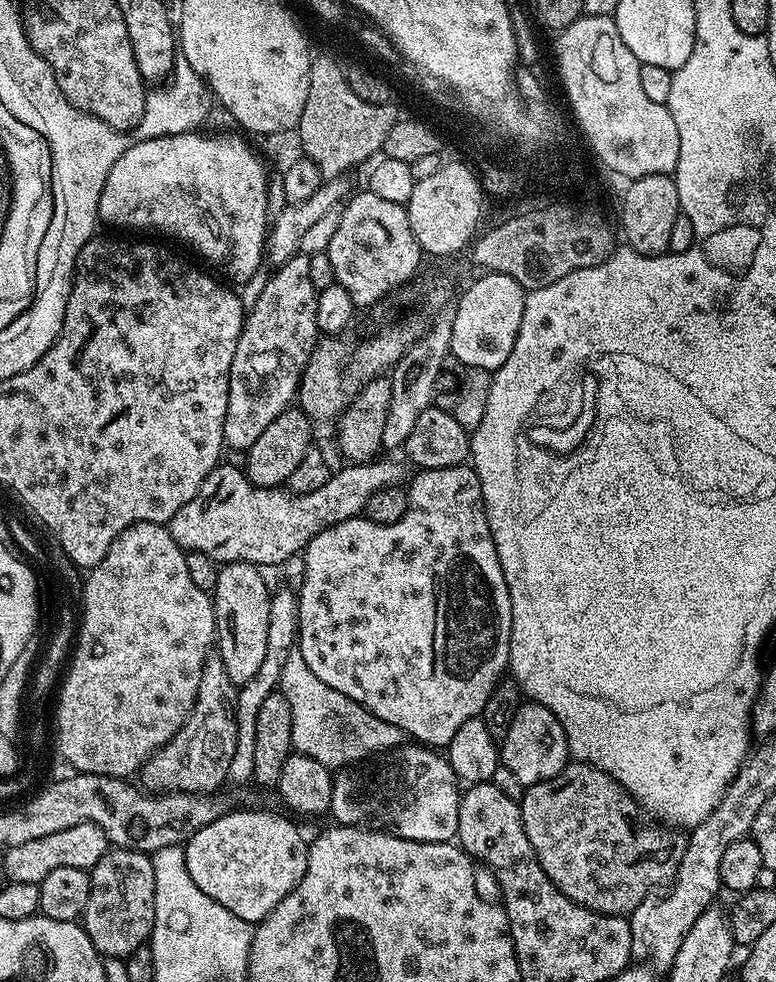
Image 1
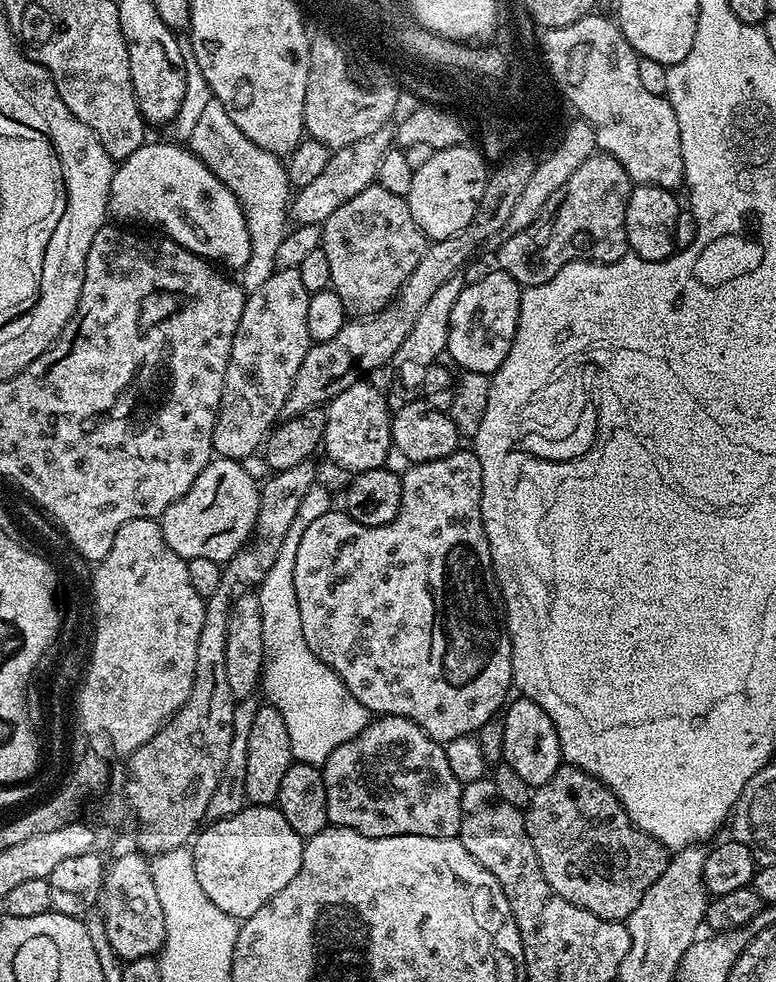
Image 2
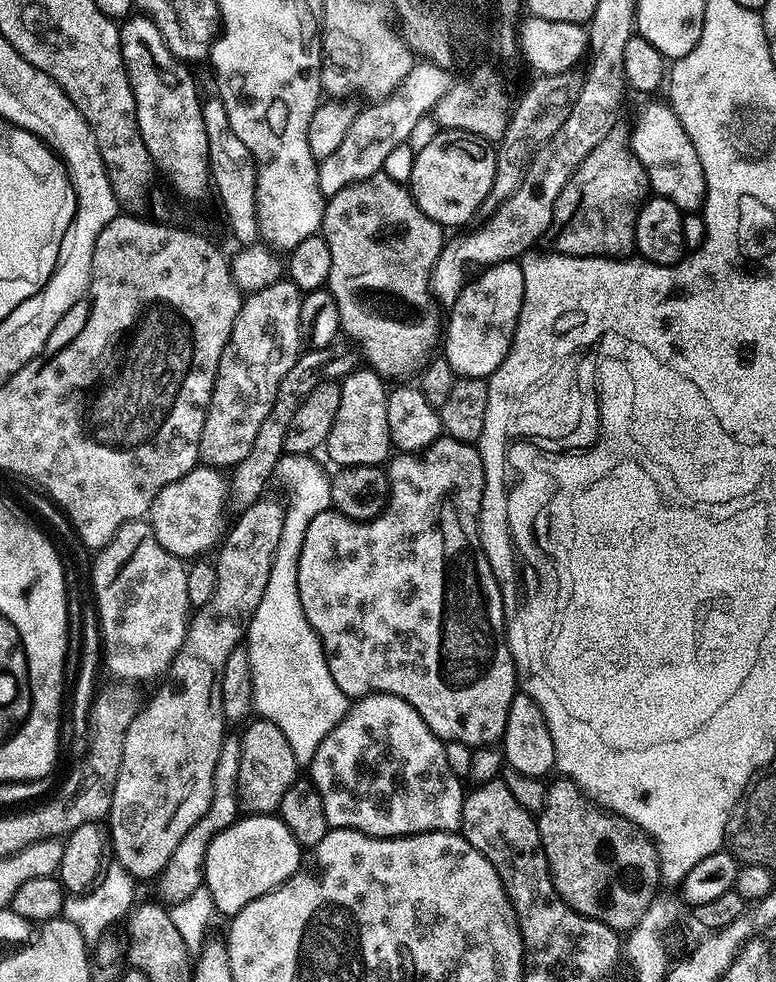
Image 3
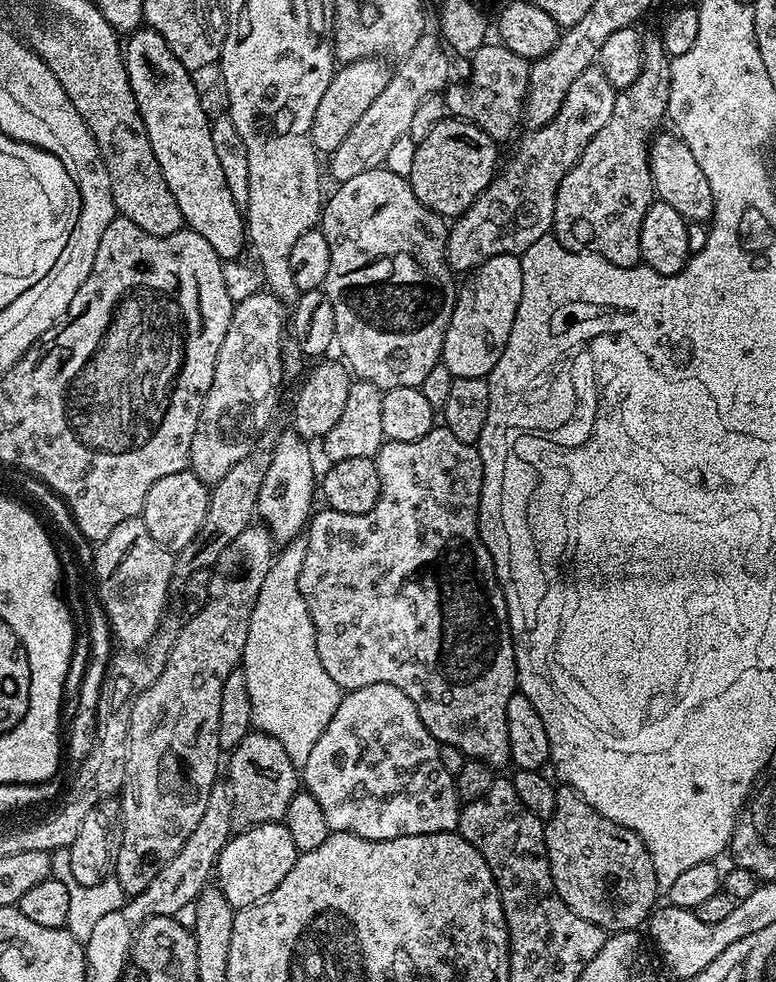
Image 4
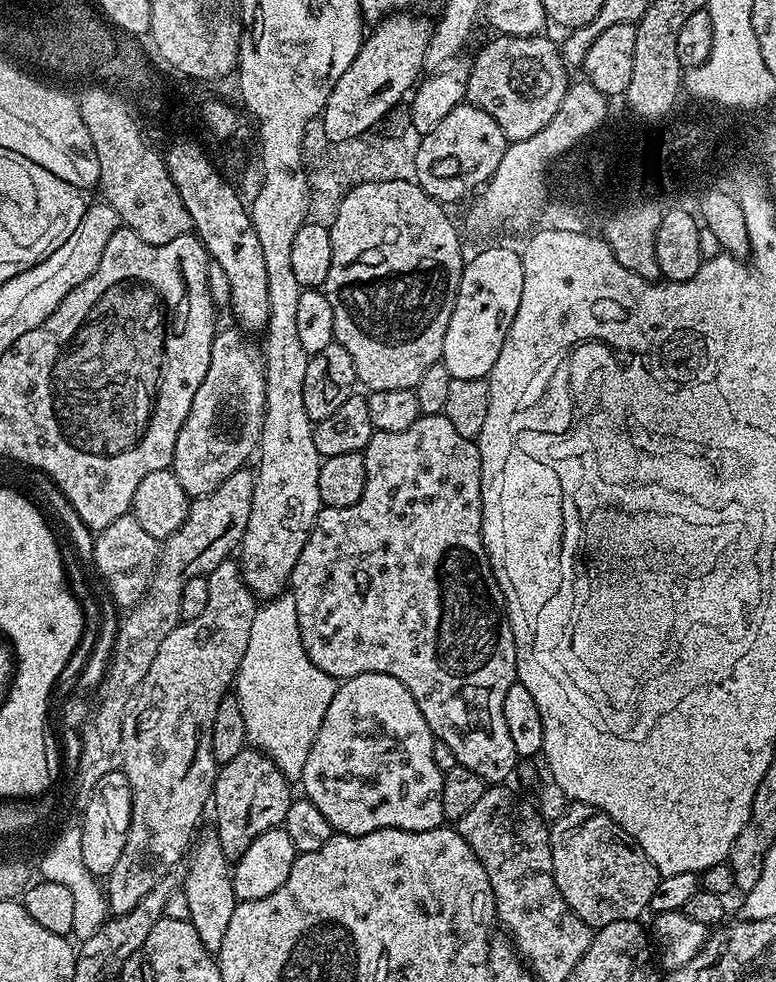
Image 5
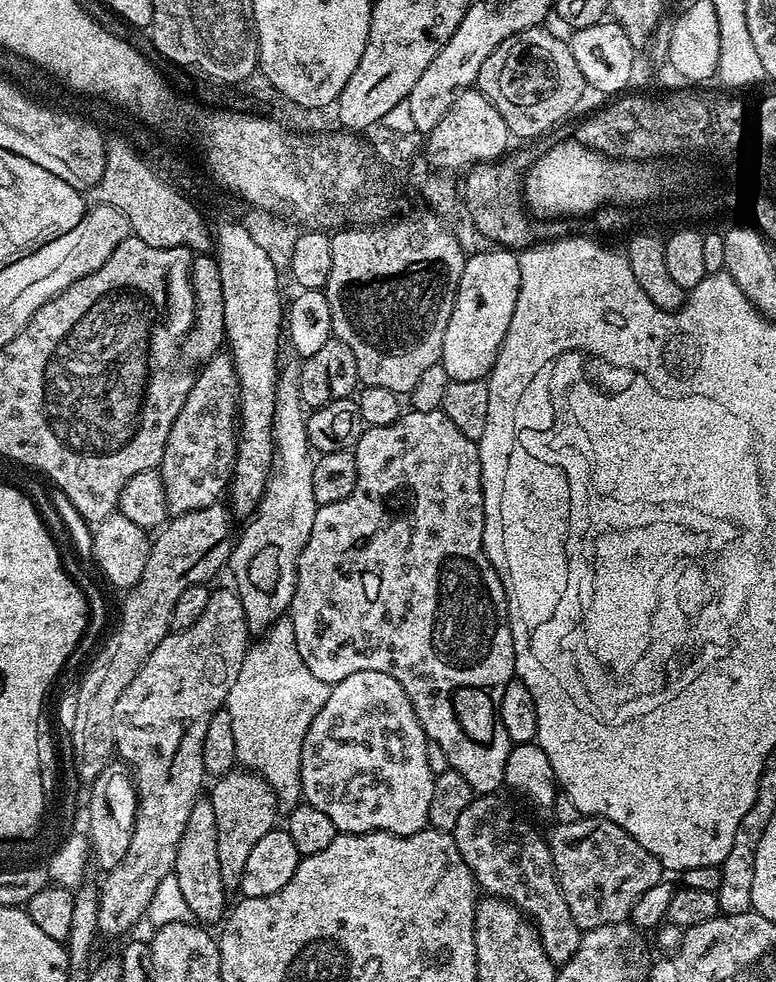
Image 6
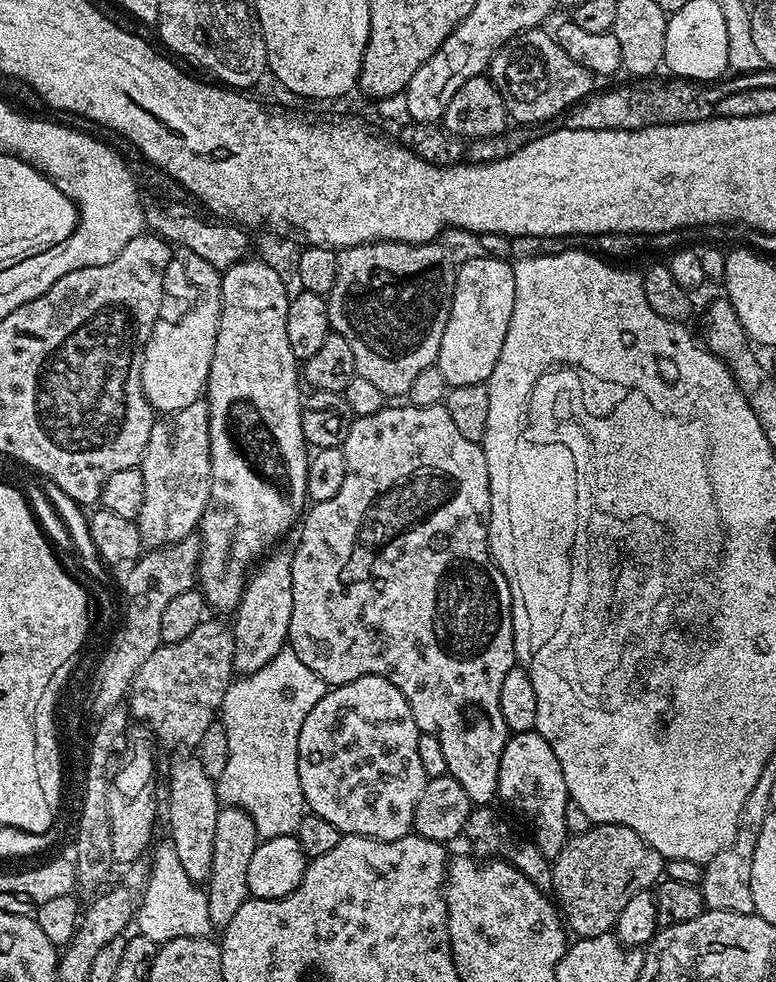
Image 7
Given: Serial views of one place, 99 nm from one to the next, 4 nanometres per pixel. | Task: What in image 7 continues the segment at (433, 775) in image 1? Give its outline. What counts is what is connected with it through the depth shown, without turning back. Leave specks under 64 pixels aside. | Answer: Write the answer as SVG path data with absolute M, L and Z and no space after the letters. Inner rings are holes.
M363 676L354 682L329 687L318 702L318 706L314 706L310 714L306 714L306 722L302 722L302 730L298 734L298 778L302 786L304 803L310 809L311 815L326 818L326 822L338 826L341 834L349 836L369 836L375 840L397 840L409 835L413 831L412 819L414 810L418 806L418 798L422 798L422 790L429 782L428 776L422 770L422 761L418 758L420 733L420 727L414 722L414 714L406 698L402 698L402 690L398 690L398 686L394 686L386 678Z

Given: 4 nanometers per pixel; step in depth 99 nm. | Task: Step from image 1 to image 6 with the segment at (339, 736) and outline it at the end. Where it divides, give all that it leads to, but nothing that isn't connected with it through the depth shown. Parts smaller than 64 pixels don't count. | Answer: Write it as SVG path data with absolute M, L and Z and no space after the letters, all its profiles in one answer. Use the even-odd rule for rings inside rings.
M291 619L276 620L257 640L260 641L257 644L255 641L242 658L242 670L238 670L238 678L234 678L234 686L230 686L226 701L230 723L234 726L236 759L247 771L257 772L275 790L277 801L281 805L295 806L302 800L302 742L306 738L306 730L310 730L310 722L314 722L318 710L326 706L330 685L322 682L322 678L314 678L314 674L310 674L310 669L306 667L306 662L302 662L302 654L298 654L298 646L294 642Z

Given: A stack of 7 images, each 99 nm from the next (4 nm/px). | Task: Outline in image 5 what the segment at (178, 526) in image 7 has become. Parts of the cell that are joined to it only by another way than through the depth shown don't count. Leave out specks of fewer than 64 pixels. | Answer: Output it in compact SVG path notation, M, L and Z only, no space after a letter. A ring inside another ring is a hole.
M221 327L212 343L210 370L190 402L190 414L178 430L178 442L174 442L174 458L170 469L182 482L182 490L190 498L205 496L230 474L245 467L248 455L257 451L260 431L264 425L266 406L266 382L264 362L259 351L252 352L249 337L239 327Z

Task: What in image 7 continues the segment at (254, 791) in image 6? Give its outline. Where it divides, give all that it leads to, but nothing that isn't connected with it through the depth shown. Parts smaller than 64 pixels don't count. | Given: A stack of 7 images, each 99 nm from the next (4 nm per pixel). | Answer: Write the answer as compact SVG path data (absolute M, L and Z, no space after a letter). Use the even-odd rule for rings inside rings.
M235 806L221 807L218 822L214 826L214 858L210 858L210 874L206 881L210 922L217 929L223 930L238 914L238 910L250 899L246 886L246 870L250 858L258 843L254 822L241 808Z

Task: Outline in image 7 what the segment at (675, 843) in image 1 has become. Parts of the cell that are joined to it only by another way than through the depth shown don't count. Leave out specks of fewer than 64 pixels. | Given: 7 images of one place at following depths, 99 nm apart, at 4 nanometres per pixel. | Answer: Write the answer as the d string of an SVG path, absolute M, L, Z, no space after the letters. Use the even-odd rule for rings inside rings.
M597 824L585 832L569 835L551 866L550 888L555 903L571 935L581 938L611 933L626 902L661 879L666 861L634 830L617 824Z

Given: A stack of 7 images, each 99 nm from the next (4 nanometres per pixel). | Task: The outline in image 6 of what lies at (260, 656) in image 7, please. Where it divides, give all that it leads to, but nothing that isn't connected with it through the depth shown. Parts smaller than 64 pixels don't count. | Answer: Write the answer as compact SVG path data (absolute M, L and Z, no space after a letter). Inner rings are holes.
M291 350L285 351L278 361L276 401L272 419L274 467L264 487L262 498L256 504L254 515L245 523L249 524L241 532L239 529L238 535L235 537L232 554L228 557L227 562L227 567L232 568L233 582L231 581L231 583L242 602L248 631L252 634L262 634L273 622L281 619L291 609L298 558L302 554L302 546L306 546L306 538L310 538L310 526L314 526L314 514L318 507L314 498L314 478L312 477L314 456L310 451L306 434L306 409L300 397L301 363L301 357Z

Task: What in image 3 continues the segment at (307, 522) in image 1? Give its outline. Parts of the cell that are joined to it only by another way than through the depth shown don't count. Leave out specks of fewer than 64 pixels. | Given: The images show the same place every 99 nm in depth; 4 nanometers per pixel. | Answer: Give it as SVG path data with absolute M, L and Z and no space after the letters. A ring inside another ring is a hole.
M211 466L191 468L185 476L178 478L178 482L172 482L170 486L161 490L158 498L154 498L150 523L158 542L162 542L162 546L166 546L170 554L181 558L200 558L208 554L208 551L211 553L223 541L230 524L230 520L224 517L224 511L228 508L228 500L230 504L230 480L221 469Z

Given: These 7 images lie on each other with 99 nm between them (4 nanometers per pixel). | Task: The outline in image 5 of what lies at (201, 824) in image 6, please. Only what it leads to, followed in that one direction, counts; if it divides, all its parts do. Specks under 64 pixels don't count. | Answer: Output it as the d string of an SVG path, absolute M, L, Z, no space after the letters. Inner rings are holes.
M212 830L202 836L191 845L187 853L188 869L184 872L184 880L182 876L182 891L190 906L188 920L194 930L198 930L202 946L206 946L208 952L216 954L222 946L222 938L226 938L226 926L230 926L230 918L234 915L238 901L232 885L230 861L226 854L222 854L222 842L218 842L215 831Z

